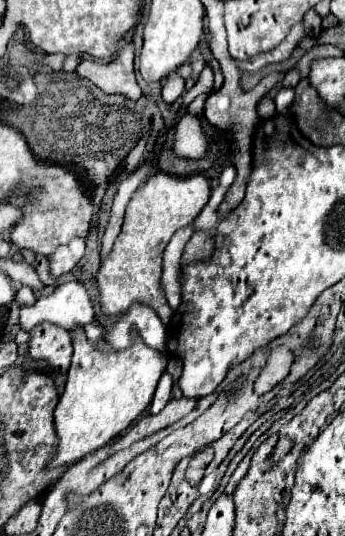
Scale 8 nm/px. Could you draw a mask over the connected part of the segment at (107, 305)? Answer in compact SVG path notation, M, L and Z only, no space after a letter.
M157 172L137 188L131 202L127 204L121 234L117 236L111 254L101 262L97 274L103 314L121 316L129 310L131 304L139 302L153 308L167 326L173 310L169 308L163 290L159 286L161 256L171 236L179 228L189 226L197 218L197 214L209 202L209 194L211 194L209 180L201 174L179 178L165 172Z

